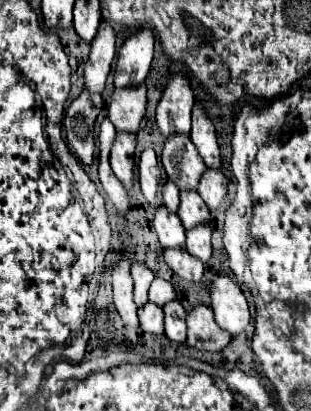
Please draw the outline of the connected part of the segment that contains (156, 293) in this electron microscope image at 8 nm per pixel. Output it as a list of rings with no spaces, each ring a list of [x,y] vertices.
[[[153,279],[151,289],[149,289],[149,301],[151,303],[163,307],[165,303],[175,301],[175,299],[177,299],[177,295],[175,295],[175,289],[173,289],[173,285],[169,281],[165,281],[165,279]]]

